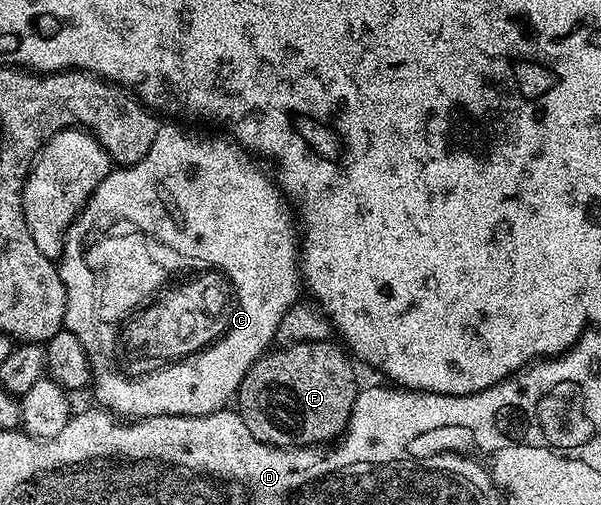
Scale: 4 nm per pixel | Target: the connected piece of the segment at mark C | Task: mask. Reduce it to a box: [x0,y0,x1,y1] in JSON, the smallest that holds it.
[58,124,300,419]

